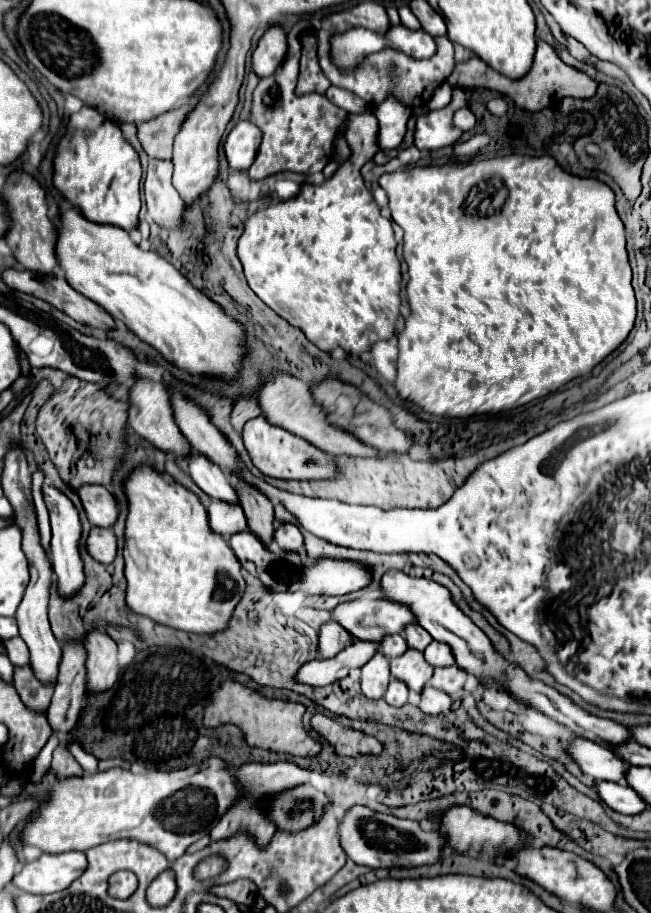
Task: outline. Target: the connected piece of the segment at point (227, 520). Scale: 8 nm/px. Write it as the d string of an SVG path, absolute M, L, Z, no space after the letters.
M213 500L207 508L209 528L221 536L231 536L245 530L245 514L241 508L229 508L229 504L221 504L221 500Z

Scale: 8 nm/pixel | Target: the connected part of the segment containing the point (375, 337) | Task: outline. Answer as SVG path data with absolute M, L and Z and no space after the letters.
M371 112L349 114L345 140L351 148L351 156L321 186L303 184L293 200L277 202L267 210L249 216L237 246L237 256L241 256L251 290L291 326L303 330L303 334L325 352L343 348L351 356L361 356L369 352L375 342L389 340L399 318L401 272L395 256L397 244L393 228L391 222L379 214L379 206L365 188L359 172L379 150L377 130L379 122Z

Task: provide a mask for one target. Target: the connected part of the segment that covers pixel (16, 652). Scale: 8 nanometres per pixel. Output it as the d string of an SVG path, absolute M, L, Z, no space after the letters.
M17 636L17 638L13 638L13 640L7 640L5 642L5 646L7 646L7 656L9 656L9 660L11 660L11 664L13 666L27 666L29 664L29 648L27 648L27 644L21 640L21 636Z

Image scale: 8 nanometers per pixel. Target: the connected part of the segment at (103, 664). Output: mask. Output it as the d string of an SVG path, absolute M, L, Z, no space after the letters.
M89 636L87 650L87 692L105 692L111 690L119 676L119 664L117 664L117 644L115 640L109 640L109 636Z

